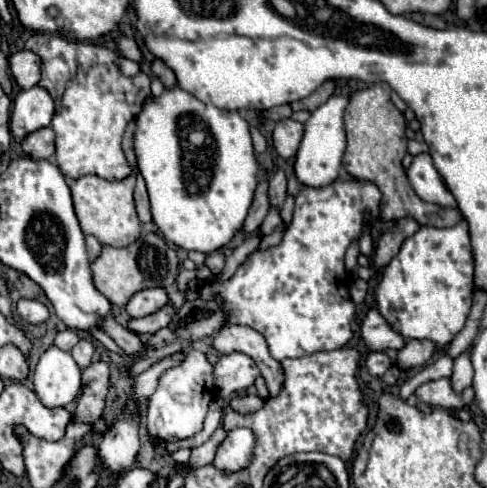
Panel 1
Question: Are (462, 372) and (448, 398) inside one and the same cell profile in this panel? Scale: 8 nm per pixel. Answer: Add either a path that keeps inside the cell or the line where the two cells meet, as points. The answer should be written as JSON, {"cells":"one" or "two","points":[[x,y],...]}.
{"cells":"two","points":[[450,379],[453,389],[458,392],[464,391],[468,386],[472,386]]}

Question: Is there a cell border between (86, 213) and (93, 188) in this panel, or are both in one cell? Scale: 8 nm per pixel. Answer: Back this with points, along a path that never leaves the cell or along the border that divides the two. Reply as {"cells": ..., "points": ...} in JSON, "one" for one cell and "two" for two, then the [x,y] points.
{"cells":"one","points":[[94,202]]}

